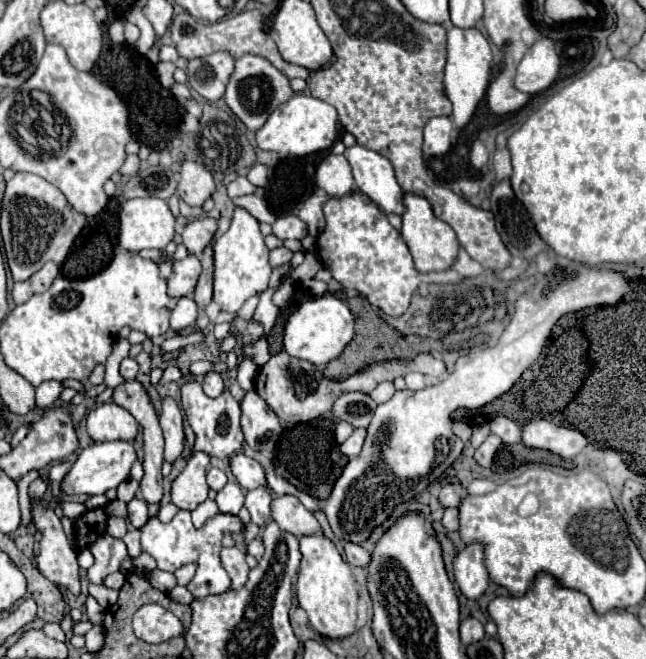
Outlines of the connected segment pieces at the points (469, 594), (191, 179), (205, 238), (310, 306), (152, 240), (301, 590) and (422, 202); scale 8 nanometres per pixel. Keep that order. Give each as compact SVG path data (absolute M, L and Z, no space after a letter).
M472 542L454 558L454 578L466 598L476 600L488 588L488 570L484 566L484 546Z
M184 162L180 170L180 182L176 194L188 204L202 208L204 202L214 192L214 180L212 174L196 162Z
M196 218L188 222L188 226L182 232L182 244L188 248L190 254L200 256L204 248L212 242L216 234L218 222L214 218Z
M324 294L300 304L298 310L290 314L284 328L284 350L290 356L308 360L316 366L326 366L330 360L340 356L340 352L352 338L354 338L354 316L348 304L336 298L334 294Z
M132 198L126 200L120 208L120 246L124 250L136 252L142 248L162 250L174 238L174 216L160 198Z
M324 536L300 538L300 572L296 582L298 604L306 610L314 630L332 640L346 640L356 630L356 602L358 590L350 574L350 566L342 560L336 546Z
M404 194L404 214L402 214L402 238L406 240L408 248L410 248L410 254L414 258L414 264L420 272L440 272L440 270L448 270L456 256L458 256L458 240L456 240L456 234L454 230L438 220L432 212L432 206L430 202L424 198L424 196L416 196L416 194Z

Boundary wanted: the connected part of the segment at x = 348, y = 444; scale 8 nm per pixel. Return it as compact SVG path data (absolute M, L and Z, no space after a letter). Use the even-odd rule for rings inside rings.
M356 428L356 430L352 432L352 436L350 436L344 444L340 444L342 454L346 454L348 458L358 456L358 454L360 454L360 448L362 448L362 444L364 444L364 438L366 438L366 430L364 430L364 428Z

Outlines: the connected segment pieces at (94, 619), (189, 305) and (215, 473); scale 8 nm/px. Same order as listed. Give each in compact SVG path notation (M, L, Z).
M88 596L85 603L86 616L92 624L102 624L104 622L104 608L98 602L92 602L94 598Z
M184 296L178 300L176 308L172 310L172 328L182 330L186 326L192 326L198 316L198 306L190 296Z
M210 468L206 478L208 478L208 486L210 486L212 490L216 490L216 492L222 490L222 488L226 486L226 482L228 482L228 480L226 480L226 474L224 474L220 468Z

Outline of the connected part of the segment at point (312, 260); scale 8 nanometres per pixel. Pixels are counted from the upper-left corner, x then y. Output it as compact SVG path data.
M306 254L304 262L292 272L292 280L300 282L300 280L308 280L308 278L314 278L314 274L322 268L322 262L318 262L318 256L316 254Z

